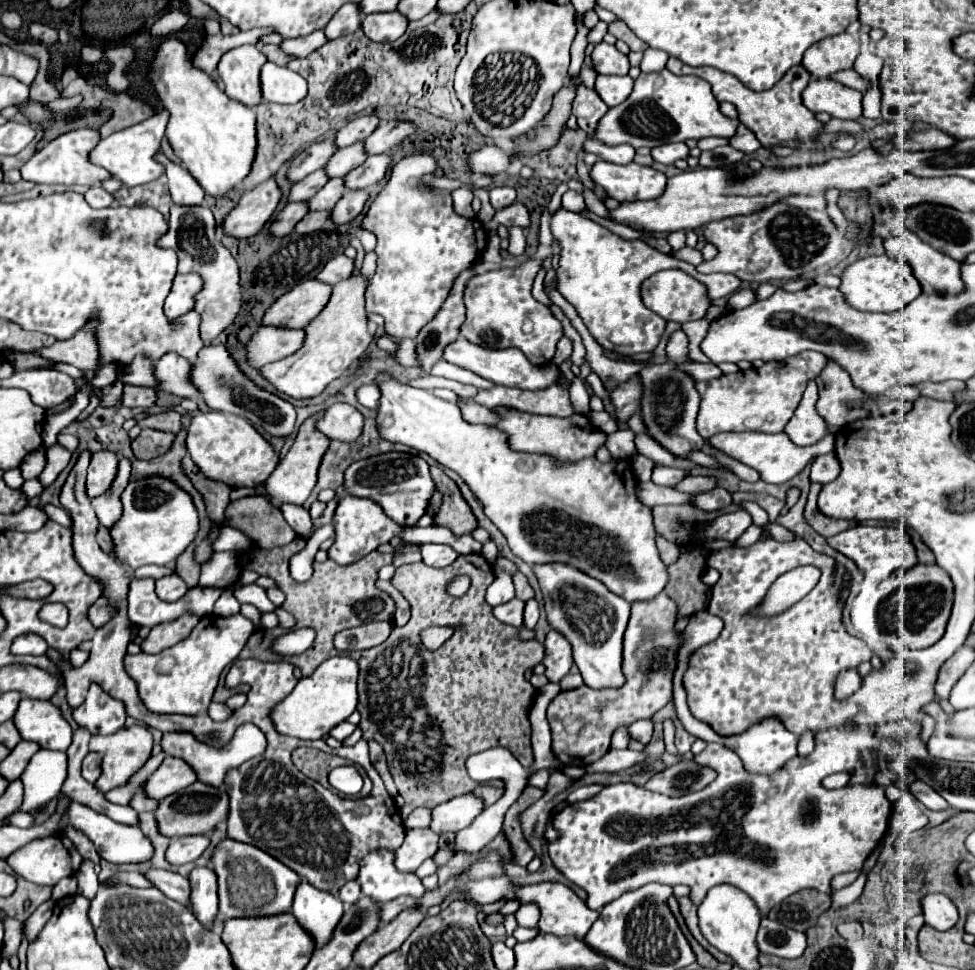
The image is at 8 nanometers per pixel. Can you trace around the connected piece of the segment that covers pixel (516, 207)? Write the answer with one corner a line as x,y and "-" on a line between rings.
515,202
513,206
507,206
507,208
503,208
503,210
499,210
499,212
495,212
495,216
489,220
489,232
491,234
495,234
497,232
497,228
499,226
507,226
507,228
511,228
511,226
521,226
521,228
529,228
529,224
531,224
531,220
529,220
529,212
527,212
527,208
521,204
521,202

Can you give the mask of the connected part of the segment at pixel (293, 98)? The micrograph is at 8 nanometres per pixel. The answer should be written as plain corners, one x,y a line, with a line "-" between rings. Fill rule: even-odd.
265,62
261,70
263,98
277,104
297,104
307,96
307,80
287,66

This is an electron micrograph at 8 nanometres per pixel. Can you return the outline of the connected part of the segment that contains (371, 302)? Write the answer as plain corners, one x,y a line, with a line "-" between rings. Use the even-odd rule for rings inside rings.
415,152
405,156
393,166
393,174
383,188
383,192
371,204
367,216
363,218
363,228
377,236
377,272
367,288
367,312
381,314
385,318
385,330
393,338
417,338
419,330
435,318
441,304
445,302
453,280
469,268
477,258
481,258
487,246
487,232
479,220
469,220
453,210
449,194
439,194
423,186
423,178
431,176
435,170
435,158
429,152

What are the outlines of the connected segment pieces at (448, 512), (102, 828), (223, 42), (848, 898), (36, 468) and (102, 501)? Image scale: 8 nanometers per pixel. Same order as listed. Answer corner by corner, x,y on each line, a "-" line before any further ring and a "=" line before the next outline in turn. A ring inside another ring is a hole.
431,466
431,476
435,478
437,490
443,494
443,506
441,506
439,514
435,516
437,524
447,526
459,534
465,534
465,532
471,532
473,528
477,528
477,520
475,520
469,504
461,496
457,484
437,466
=
73,802
69,812
63,816
61,830
67,824
73,824
75,828
83,830
91,838
91,842
97,846
97,854
107,862
113,862
113,864
139,864
139,862
147,862
147,860
153,858
153,844
137,826
123,826
119,822
111,822
111,818
107,818
103,814
97,814
95,810
91,810
89,806
83,806
79,802
=
253,28
247,32
239,32
235,36
225,36
225,34
215,34
215,36
207,36
203,40
203,46
197,50
197,54
193,56
193,66
211,74
217,70
217,62
221,60
221,56
227,50
233,50
237,46
243,44
257,44
257,40
265,34
271,34
271,28
=
867,860
867,864
865,864
865,868
863,868
863,874
853,882
853,884
849,884
849,886
845,886
845,888
841,888
841,890
837,890
835,894
833,894
833,908
839,908
839,906
847,906
847,904
851,904
851,902
855,902
859,896
861,896
861,892
863,892
863,886
865,886
865,876
867,876
867,870
871,868
871,860
=
39,446
37,450
33,450
31,454
27,454
27,458
21,462
21,474
25,480
29,478
39,478
39,474
45,468
45,446
=
121,458
117,478
111,484
111,488
107,490
107,494
93,498
93,508
97,512
97,518
105,528
111,528
121,518
121,512
123,512
121,494
125,486
129,484
129,476
131,476
131,462
127,458

